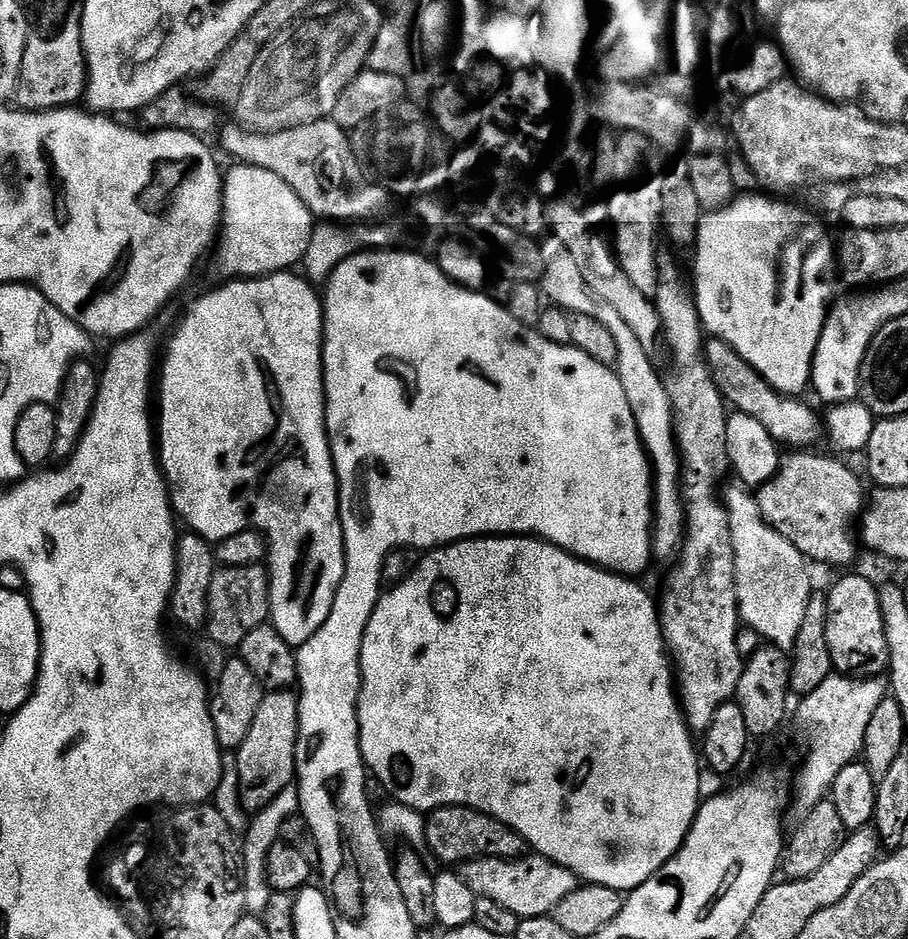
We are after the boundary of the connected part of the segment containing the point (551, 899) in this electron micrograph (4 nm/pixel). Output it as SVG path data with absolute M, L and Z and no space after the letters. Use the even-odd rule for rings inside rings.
M525 854L514 860L483 856L481 860L467 861L462 875L476 897L490 898L521 918L549 915L566 894L578 887L578 877L570 869L539 854Z

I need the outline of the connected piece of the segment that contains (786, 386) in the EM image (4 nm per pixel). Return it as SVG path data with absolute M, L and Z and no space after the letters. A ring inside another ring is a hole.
M768 194L760 195L764 196L737 195L732 203L726 205L725 208L717 208L701 215L694 245L694 253L696 252L696 292L694 288L694 299L701 325L709 337L726 342L731 346L774 391L781 392L784 396L799 397L800 391L809 387L812 378L812 359L824 329L824 321L828 318L830 305L834 300L832 279L837 279L838 276L838 248L834 243L834 236L832 240L831 234L824 229L824 224L820 221L823 219L815 211L795 202L785 202L783 199L773 198Z

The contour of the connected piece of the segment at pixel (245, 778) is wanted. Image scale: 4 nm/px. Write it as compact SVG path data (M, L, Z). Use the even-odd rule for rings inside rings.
M272 690L262 698L258 712L254 714L254 722L250 725L250 732L242 746L235 749L237 760L238 794L240 805L248 814L261 812L264 807L276 797L283 788L289 787L294 780L296 762L296 701L297 693L292 690Z

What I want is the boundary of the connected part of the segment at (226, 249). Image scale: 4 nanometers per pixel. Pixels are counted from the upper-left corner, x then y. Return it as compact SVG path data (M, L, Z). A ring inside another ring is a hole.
M237 163L232 167L236 168L229 172L227 169L222 176L223 239L214 248L217 270L224 278L255 278L295 269L303 261L306 246L310 246L314 227L312 211L290 186L286 186L286 182L282 182L282 178L278 178L278 174L249 164Z

